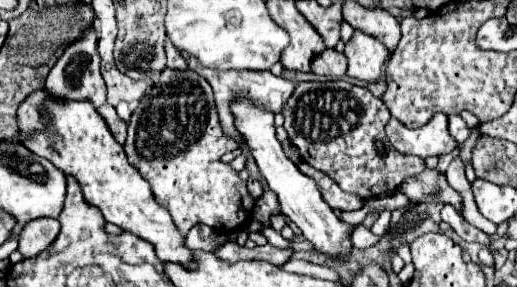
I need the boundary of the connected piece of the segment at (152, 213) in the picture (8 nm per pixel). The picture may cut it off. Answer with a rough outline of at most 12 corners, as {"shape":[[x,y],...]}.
{"shape":[[34,90],[18,140],[106,222],[190,266],[150,184],[90,100]]}

